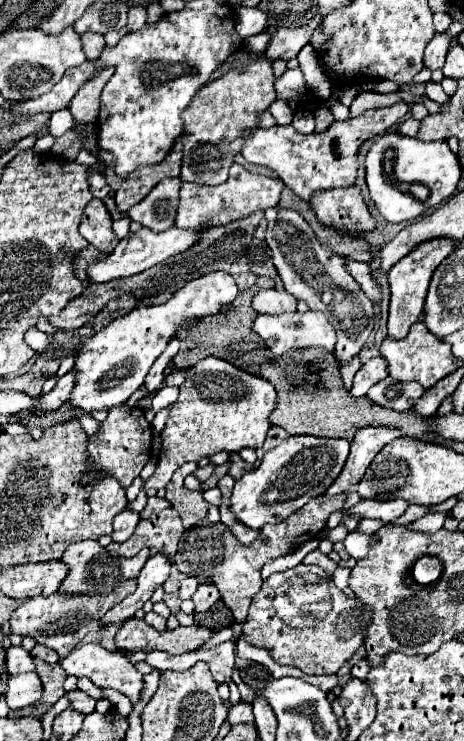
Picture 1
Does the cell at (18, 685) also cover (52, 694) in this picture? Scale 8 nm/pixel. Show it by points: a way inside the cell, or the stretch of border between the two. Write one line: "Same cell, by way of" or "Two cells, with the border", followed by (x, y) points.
Two cells, with the border (12, 710), (32, 706), (41, 700), (44, 688), (41, 677), (36, 671)

